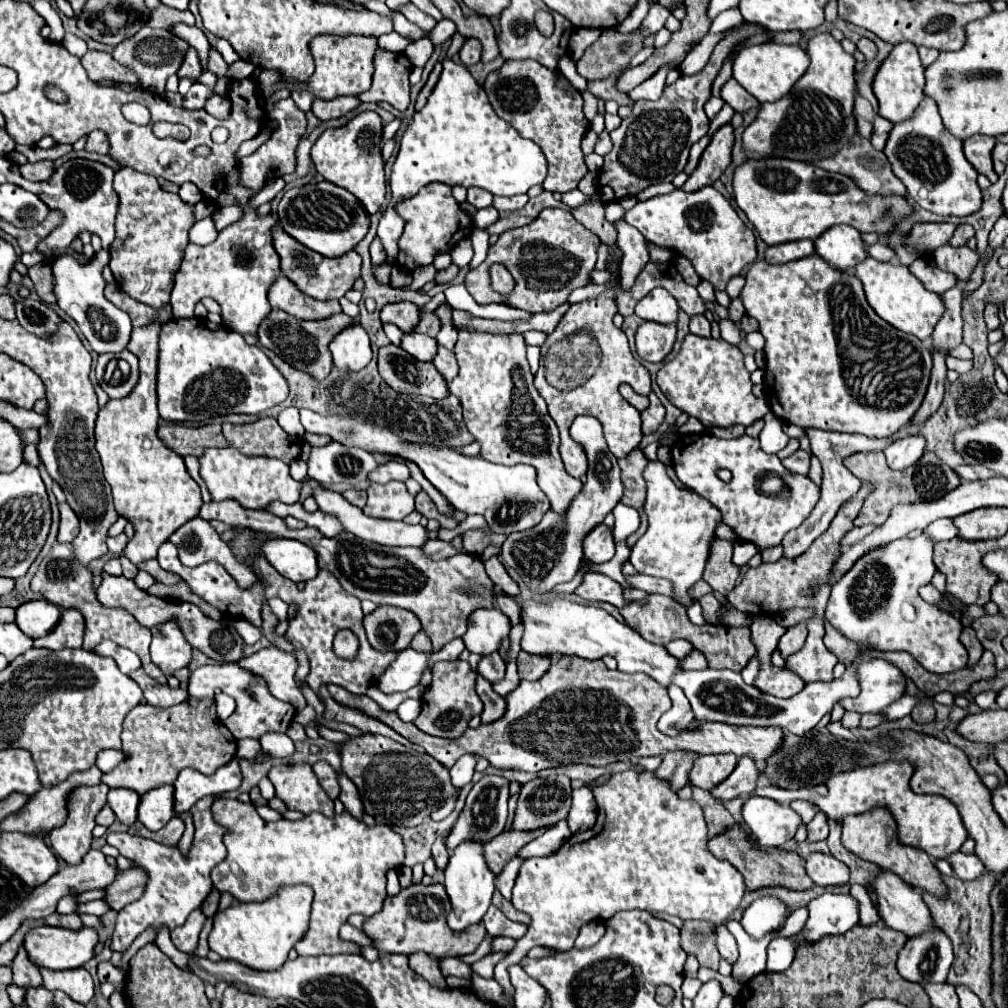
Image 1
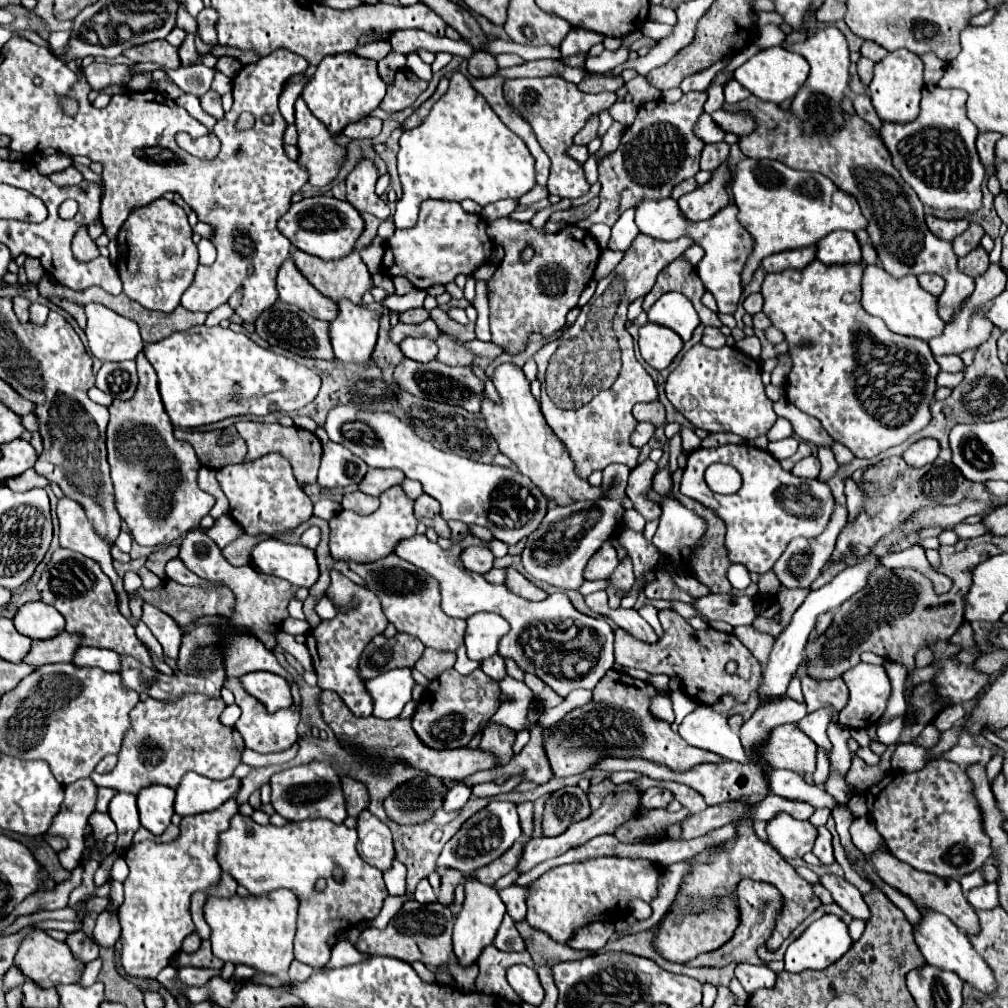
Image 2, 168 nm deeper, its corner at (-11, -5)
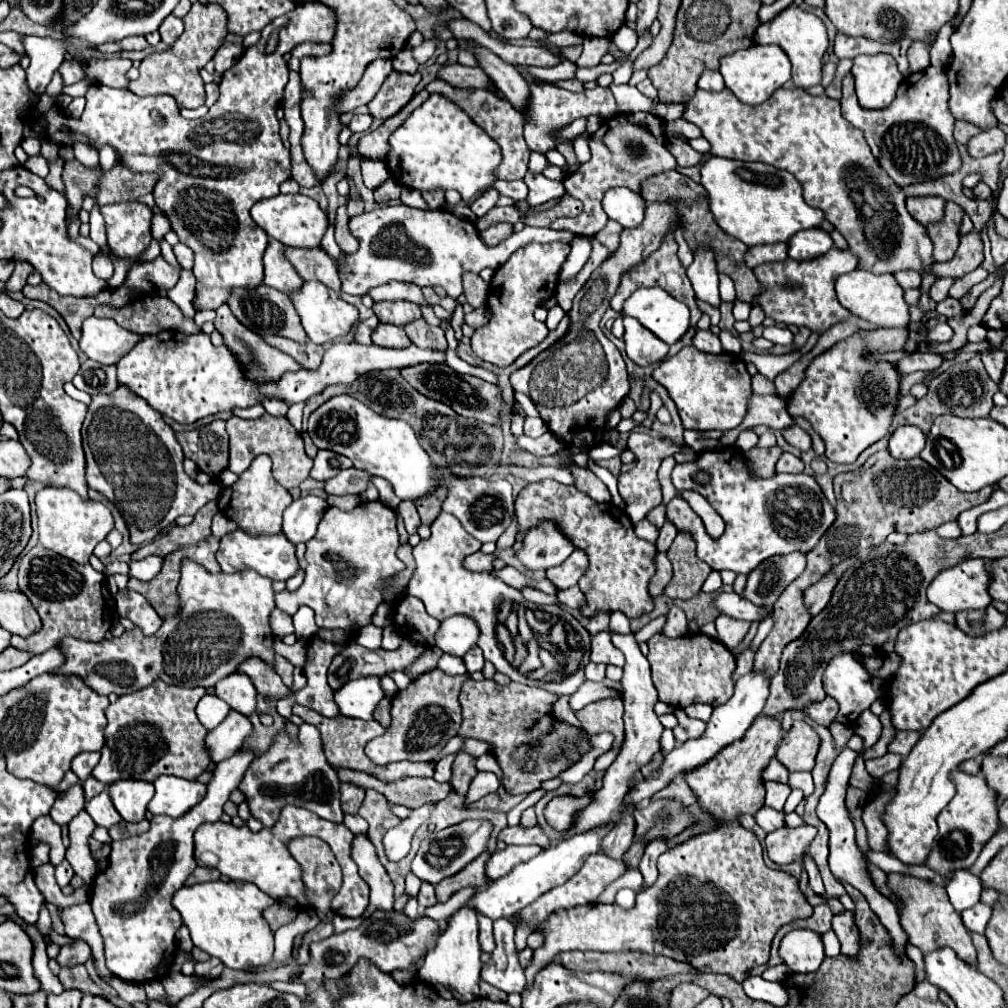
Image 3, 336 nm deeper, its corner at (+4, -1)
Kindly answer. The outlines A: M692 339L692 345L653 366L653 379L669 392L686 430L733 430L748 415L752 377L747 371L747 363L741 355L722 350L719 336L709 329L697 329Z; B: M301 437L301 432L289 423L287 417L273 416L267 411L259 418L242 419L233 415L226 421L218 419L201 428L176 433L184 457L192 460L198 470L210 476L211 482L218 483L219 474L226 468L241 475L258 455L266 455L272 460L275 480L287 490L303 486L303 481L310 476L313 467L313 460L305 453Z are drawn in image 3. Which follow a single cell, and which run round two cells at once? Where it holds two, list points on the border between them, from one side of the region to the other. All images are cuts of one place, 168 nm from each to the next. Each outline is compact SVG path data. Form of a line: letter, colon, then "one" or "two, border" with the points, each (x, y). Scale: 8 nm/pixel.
A: two, border (691, 345), (694, 345), (701, 351), (711, 353), (723, 351)
B: two, border (226, 421), (228, 444), (228, 467)

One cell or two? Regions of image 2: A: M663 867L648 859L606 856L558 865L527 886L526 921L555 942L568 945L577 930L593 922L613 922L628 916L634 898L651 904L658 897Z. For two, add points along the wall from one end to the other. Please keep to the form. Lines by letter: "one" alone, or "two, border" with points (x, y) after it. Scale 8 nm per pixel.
A: one

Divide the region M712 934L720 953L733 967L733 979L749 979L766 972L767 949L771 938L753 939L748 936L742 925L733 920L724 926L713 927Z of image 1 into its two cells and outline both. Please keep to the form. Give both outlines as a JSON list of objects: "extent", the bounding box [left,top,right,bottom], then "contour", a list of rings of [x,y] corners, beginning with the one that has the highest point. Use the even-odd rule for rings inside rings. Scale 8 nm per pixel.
[{"extent":[727,921,771,983],"contour":[[[729,921],[727,930],[732,933],[737,942],[739,957],[734,965],[733,979],[740,983],[740,978],[749,979],[766,972],[767,949],[771,938],[753,939],[748,936],[739,922]]]},{"extent":[712,924,739,966],"contour":[[[720,924],[713,927],[712,934],[720,953],[720,959],[725,959],[732,966],[736,965],[739,957],[739,950],[735,937],[727,930],[727,927]]]}]

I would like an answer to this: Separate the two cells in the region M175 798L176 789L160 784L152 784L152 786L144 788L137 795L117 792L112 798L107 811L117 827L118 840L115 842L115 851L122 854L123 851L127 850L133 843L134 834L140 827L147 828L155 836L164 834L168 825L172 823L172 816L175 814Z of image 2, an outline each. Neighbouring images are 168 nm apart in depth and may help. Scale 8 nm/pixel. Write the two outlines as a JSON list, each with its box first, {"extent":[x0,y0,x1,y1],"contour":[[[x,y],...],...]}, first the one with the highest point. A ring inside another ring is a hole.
[{"extent":[137,784,176,836],"contour":[[[152,784],[137,794],[137,806],[141,827],[161,836],[172,823],[176,789],[160,784]]]},{"extent":[107,792,141,854],"contour":[[[117,792],[110,802],[107,813],[117,827],[118,840],[115,842],[115,851],[122,854],[133,843],[134,834],[141,827],[137,795]]]}]

